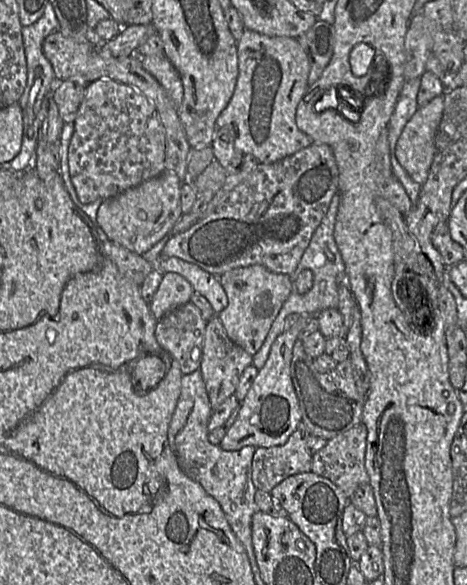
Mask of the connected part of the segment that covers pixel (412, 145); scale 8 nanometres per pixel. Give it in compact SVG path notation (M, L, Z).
M444 96L433 98L420 106L405 125L395 148L395 155L401 166L416 183L422 185L428 178L436 152L435 137L444 111Z

